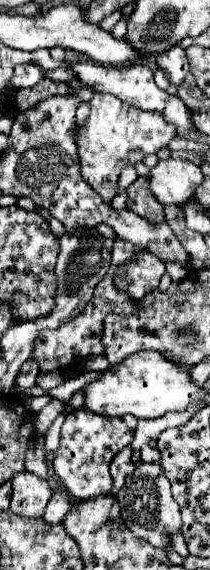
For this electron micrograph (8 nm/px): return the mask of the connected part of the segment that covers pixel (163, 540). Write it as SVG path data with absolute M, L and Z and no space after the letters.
M144 463L140 465L132 475L126 477L124 487L118 493L118 505L120 505L120 515L124 519L124 523L128 525L128 529L132 529L132 533L144 541L148 541L150 545L154 545L156 549L170 549L170 531L180 531L180 513L178 513L178 505L172 499L170 493L170 481L166 479L162 465L156 463Z

